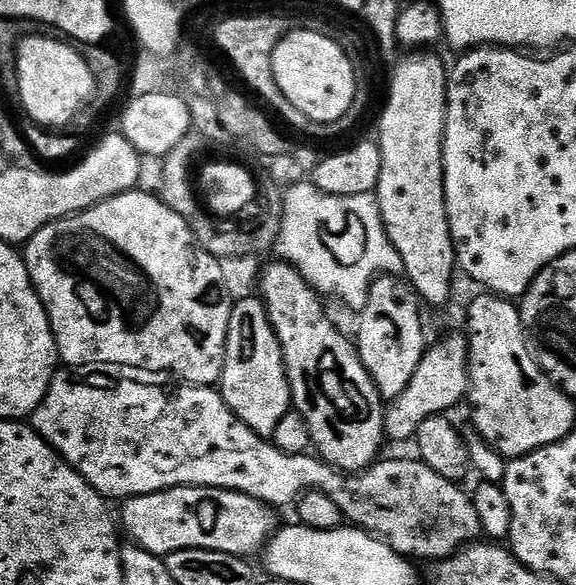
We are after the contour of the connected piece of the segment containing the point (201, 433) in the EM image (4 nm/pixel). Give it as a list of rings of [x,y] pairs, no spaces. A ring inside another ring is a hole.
[[[57,371],[53,375],[52,382],[42,399],[42,403],[32,412],[30,424],[36,430],[36,433],[42,435],[42,439],[46,439],[46,443],[53,445],[56,452],[69,465],[73,465],[96,488],[96,492],[105,499],[113,499],[112,497],[127,499],[138,495],[146,495],[147,493],[157,493],[163,489],[177,489],[183,485],[197,485],[207,489],[238,491],[242,495],[250,495],[267,505],[281,507],[280,505],[288,504],[288,506],[291,506],[299,501],[304,494],[315,491],[325,493],[330,499],[334,499],[334,503],[338,503],[338,507],[343,511],[345,518],[355,528],[364,529],[367,533],[375,533],[377,537],[387,541],[389,547],[394,551],[398,551],[403,557],[409,559],[425,557],[426,560],[432,561],[431,563],[439,563],[444,558],[450,557],[454,553],[459,553],[464,546],[473,544],[479,538],[476,536],[481,536],[482,530],[478,519],[478,511],[474,511],[471,496],[467,492],[463,493],[460,490],[461,486],[457,482],[442,479],[442,475],[438,475],[438,471],[426,467],[423,461],[419,459],[413,459],[413,461],[384,461],[385,459],[380,459],[368,469],[362,469],[358,473],[345,473],[335,469],[333,465],[326,464],[316,455],[309,455],[308,453],[286,455],[282,451],[278,451],[278,447],[272,444],[269,438],[260,437],[254,431],[250,431],[250,427],[246,427],[246,423],[242,423],[242,419],[234,416],[230,411],[230,407],[224,401],[224,397],[215,388],[206,385],[184,385],[179,387],[180,389],[163,389],[160,385],[147,385],[144,381],[120,381],[117,385],[110,386],[109,389],[99,389],[96,385],[87,385],[84,381],[75,381],[70,374],[64,372],[68,371]]]

